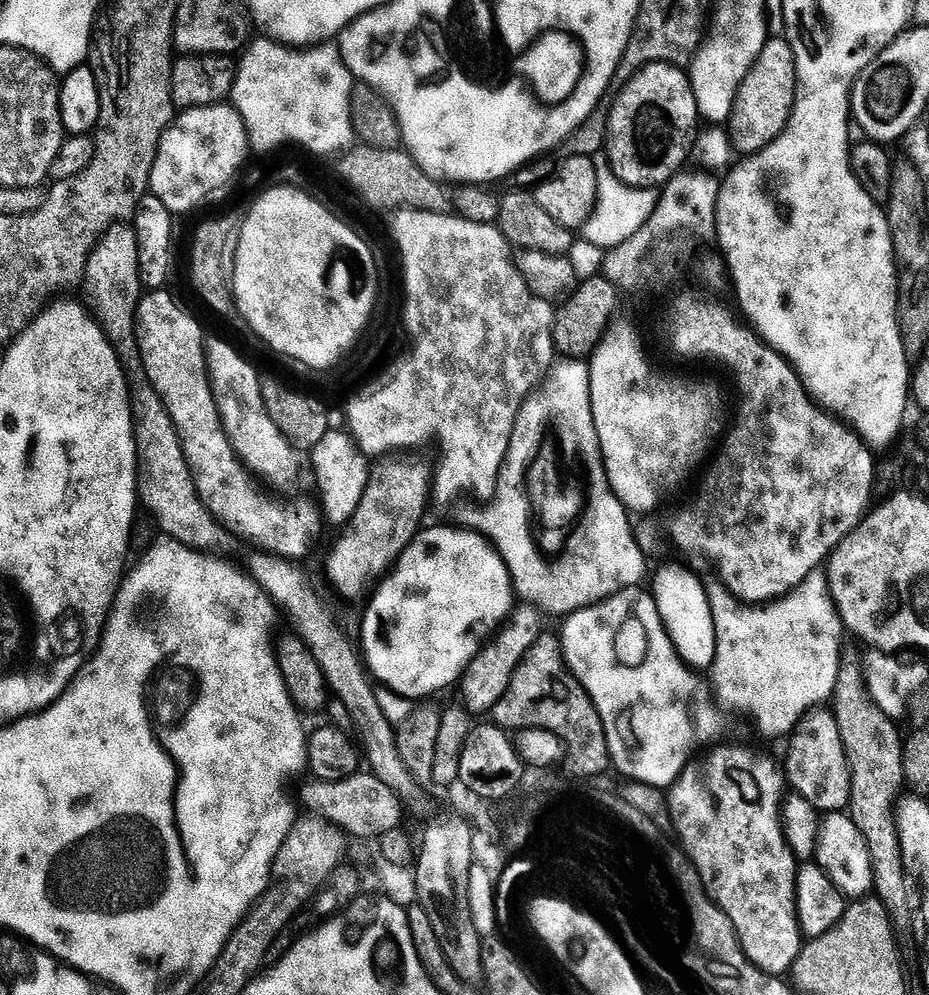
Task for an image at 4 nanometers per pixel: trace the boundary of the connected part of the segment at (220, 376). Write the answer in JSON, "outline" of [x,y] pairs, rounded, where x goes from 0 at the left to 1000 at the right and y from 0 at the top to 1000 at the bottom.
{"outline":[[[228,339],[223,343],[224,374],[227,380],[228,395],[236,408],[245,442],[253,450],[255,458],[274,478],[291,486],[292,476],[297,474],[322,473],[322,451],[314,446],[287,414],[281,379],[272,368],[267,366],[245,345]]]}

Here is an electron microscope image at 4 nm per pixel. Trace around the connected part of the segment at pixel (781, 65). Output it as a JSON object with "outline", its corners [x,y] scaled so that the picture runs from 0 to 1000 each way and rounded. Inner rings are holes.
{"outline":[[[844,38],[828,39],[816,62],[809,67],[795,94],[792,95],[792,108],[786,122],[786,135],[790,140],[790,149],[793,154],[797,152],[801,153],[797,155],[813,155],[826,147],[822,141],[818,141],[818,129],[822,129],[822,133],[831,133],[831,129],[840,125],[844,133],[848,127],[848,121],[853,118],[853,110],[848,108],[848,105],[856,109],[858,89],[858,83],[853,80],[853,65],[857,63],[857,60],[848,60],[848,43],[849,41]],[[840,56],[844,56],[844,60],[840,60]],[[831,72],[844,72],[844,76],[831,76]],[[835,84],[848,84],[848,88],[840,92]],[[835,101],[844,101],[844,113],[835,113],[835,109],[827,109],[827,113],[822,113],[822,109],[818,109],[818,105],[835,105]],[[818,113],[822,113],[822,117],[818,117]]]}

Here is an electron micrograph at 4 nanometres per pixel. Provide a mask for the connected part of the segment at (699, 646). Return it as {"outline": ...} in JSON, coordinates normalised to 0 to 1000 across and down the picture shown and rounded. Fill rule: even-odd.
{"outline":[[[719,571],[707,579],[706,588],[701,588],[700,594],[706,600],[708,617],[713,621],[721,645],[728,650],[728,655],[732,658],[733,663],[746,673],[765,672],[771,665],[771,634],[759,584],[753,584],[745,575],[735,575],[732,571]]]}

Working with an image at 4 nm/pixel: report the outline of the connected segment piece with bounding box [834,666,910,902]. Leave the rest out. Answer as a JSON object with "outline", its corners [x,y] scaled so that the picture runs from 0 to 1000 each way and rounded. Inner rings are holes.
{"outline":[[[913,669],[904,673],[898,696],[898,715],[917,779],[915,819],[936,854],[942,899],[953,907],[973,905],[977,901],[980,880],[973,870],[964,829],[967,799],[971,794],[969,790],[974,787],[971,740],[969,742],[960,729],[963,728],[961,721],[955,720],[935,702],[929,680]]]}

